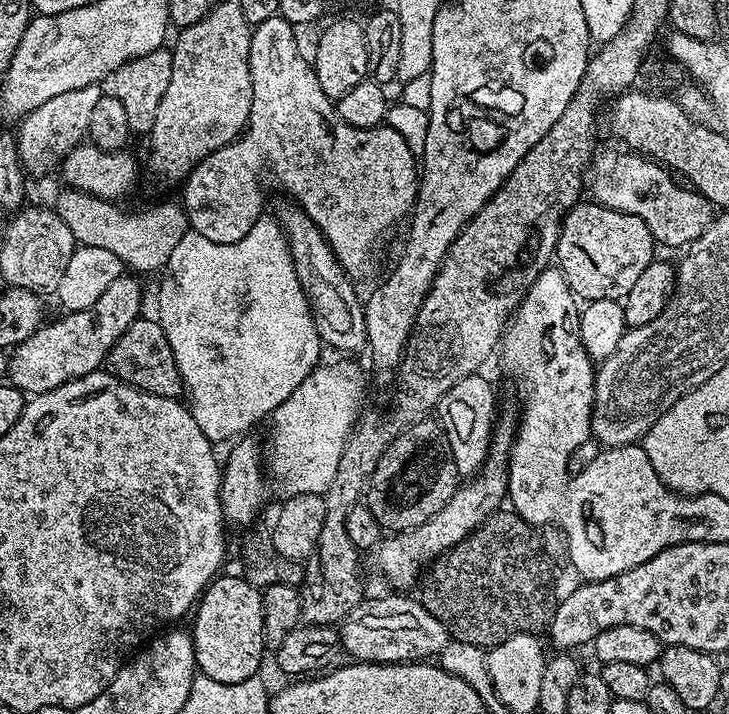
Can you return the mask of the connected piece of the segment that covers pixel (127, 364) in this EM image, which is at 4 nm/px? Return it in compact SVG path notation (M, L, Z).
M155 318L144 319L136 319L126 330L126 334L122 334L122 338L118 338L114 346L110 346L103 367L114 378L143 392L155 396L179 397L182 385L178 374L178 362L174 362L174 350L170 350L170 342L166 342L166 334L160 321Z

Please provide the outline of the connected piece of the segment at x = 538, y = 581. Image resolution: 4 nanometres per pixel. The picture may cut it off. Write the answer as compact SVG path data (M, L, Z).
M497 510L462 543L445 552L439 560L431 565L424 589L418 593L420 604L442 626L446 626L452 640L461 640L485 650L491 650L506 638L514 634L530 632L543 633L543 628L552 620L556 612L556 600L552 597L552 588L548 583L552 576L548 573L548 560L544 557L544 544L535 527L526 523L517 512Z

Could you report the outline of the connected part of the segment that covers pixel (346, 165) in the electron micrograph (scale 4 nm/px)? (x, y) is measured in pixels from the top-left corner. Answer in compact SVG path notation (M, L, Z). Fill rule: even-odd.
M327 94L320 96L320 128L316 132L280 132L280 124L268 124L268 120L260 120L260 112L250 106L248 127L241 138L222 146L205 160L201 160L183 181L184 215L191 231L202 234L202 238L210 238L210 242L229 244L238 242L238 238L246 238L250 226L261 219L264 208L264 192L260 189L260 171L269 164L280 184L296 199L295 203L318 226L324 235L324 241L331 246L345 275L353 281L361 282L376 268L376 260L372 255L376 252L376 243L384 231L395 220L409 215L416 202L418 187L418 160L406 146L406 142L398 130L387 126L379 128L355 128L338 118L337 109Z

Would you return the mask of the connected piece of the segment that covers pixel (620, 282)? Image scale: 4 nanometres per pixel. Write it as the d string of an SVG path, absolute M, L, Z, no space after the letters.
M578 202L560 224L555 263L566 278L568 289L581 301L619 300L630 294L642 270L650 266L658 245L650 234L650 226L634 214L606 208L595 202Z

